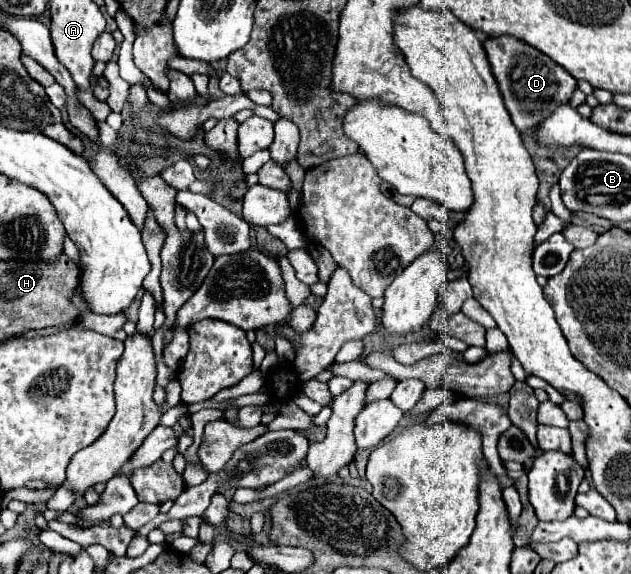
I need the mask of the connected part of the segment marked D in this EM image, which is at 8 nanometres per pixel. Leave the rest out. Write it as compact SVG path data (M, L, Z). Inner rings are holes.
M487 37L483 41L483 47L487 51L493 75L499 83L505 107L521 133L537 127L559 103L567 103L573 89L577 87L575 77L571 77L561 65L531 45L525 45L525 41L517 37Z

